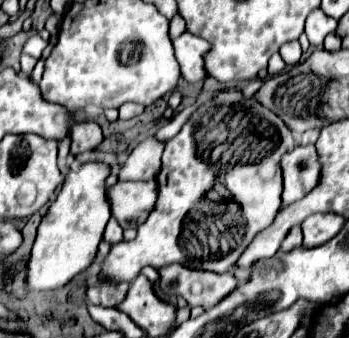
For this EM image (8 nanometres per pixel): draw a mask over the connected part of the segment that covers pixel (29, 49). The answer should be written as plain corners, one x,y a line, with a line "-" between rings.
39,35
32,36
24,45
22,52
36,59
40,59
48,42

